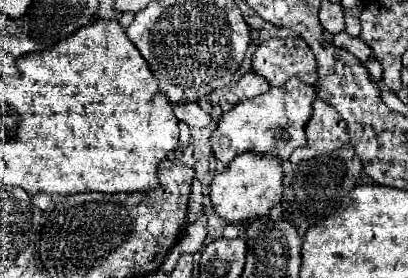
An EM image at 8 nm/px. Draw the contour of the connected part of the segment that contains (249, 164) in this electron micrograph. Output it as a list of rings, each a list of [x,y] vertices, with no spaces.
[[[238,155],[224,173],[212,179],[210,197],[218,215],[228,219],[228,223],[240,223],[250,217],[266,215],[272,207],[280,203],[282,197],[282,159],[274,159],[272,155]]]

